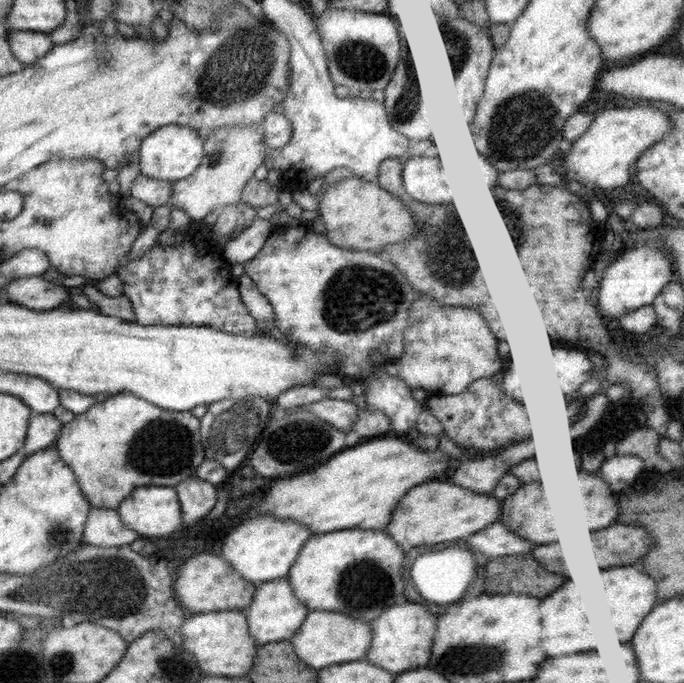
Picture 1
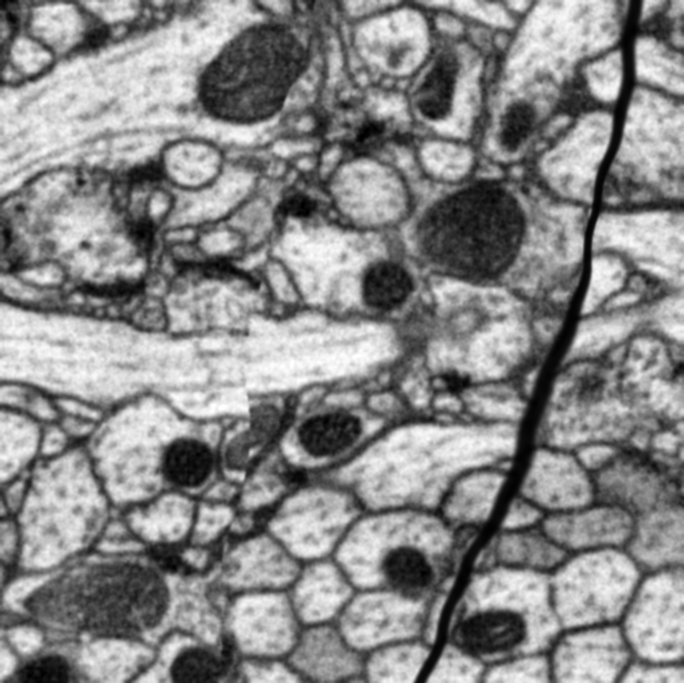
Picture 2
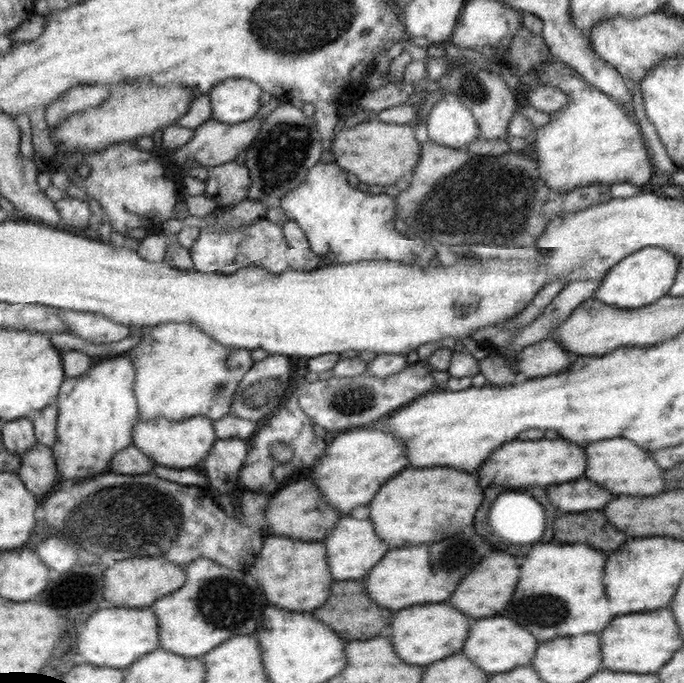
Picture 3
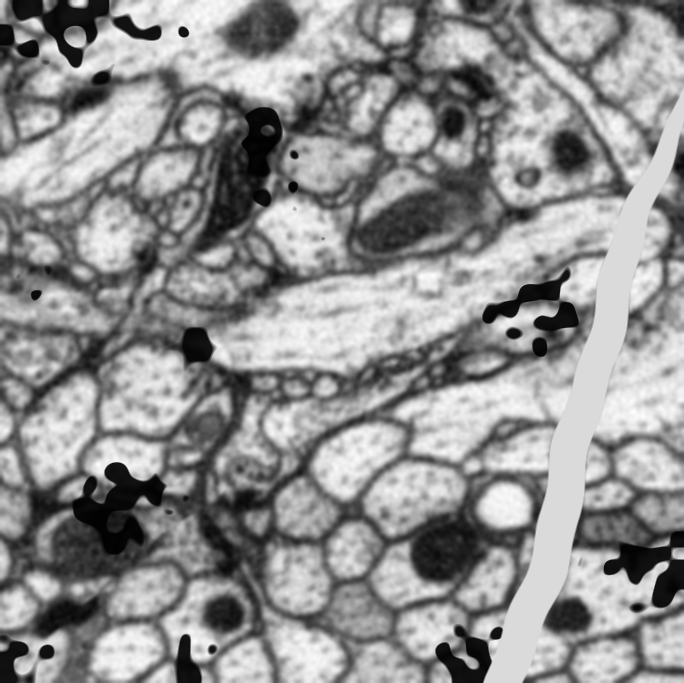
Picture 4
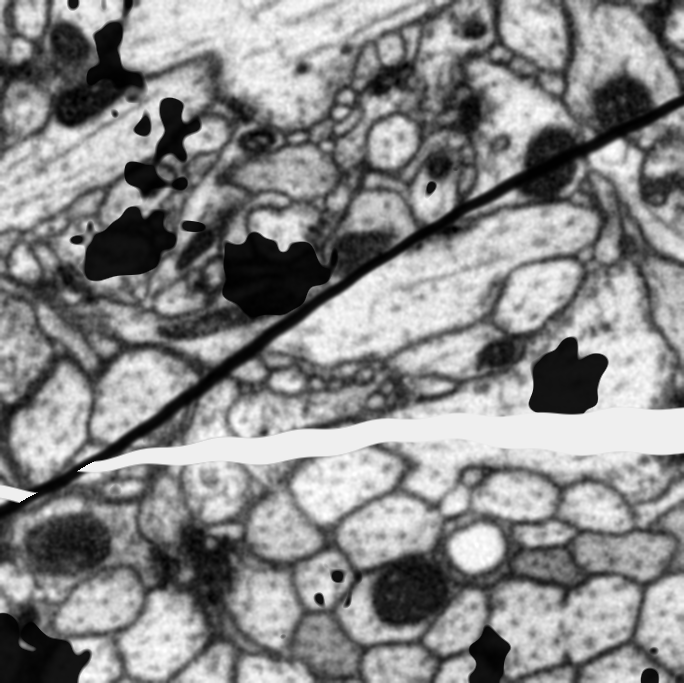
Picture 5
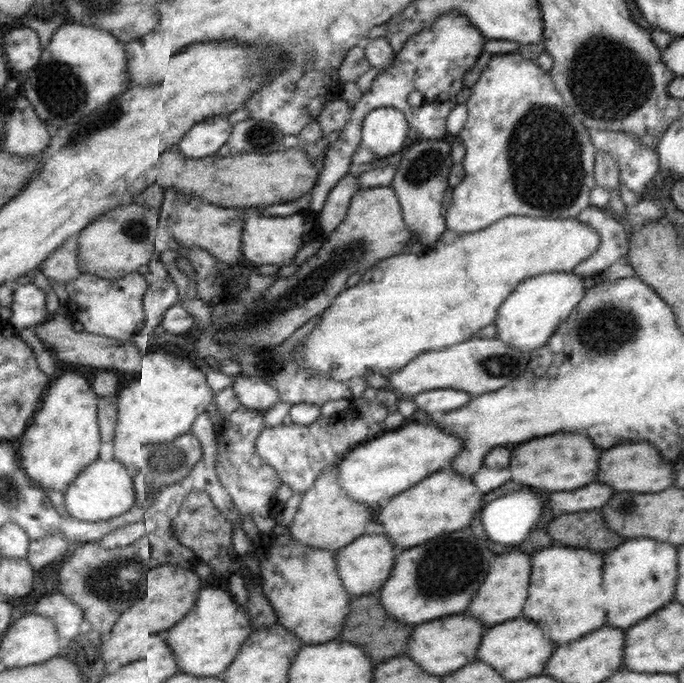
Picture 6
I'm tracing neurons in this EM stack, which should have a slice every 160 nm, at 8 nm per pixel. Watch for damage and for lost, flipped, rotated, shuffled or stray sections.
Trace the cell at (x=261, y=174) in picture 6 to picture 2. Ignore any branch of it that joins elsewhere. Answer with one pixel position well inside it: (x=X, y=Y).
(x=373, y=195)

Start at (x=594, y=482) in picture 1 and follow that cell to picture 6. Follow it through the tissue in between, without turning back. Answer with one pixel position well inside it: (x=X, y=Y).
(x=633, y=467)

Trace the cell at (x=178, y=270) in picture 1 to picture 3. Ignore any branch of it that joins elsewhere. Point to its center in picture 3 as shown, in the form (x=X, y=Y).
(x=260, y=247)

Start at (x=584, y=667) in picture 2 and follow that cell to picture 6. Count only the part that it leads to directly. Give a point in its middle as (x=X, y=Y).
(x=675, y=636)

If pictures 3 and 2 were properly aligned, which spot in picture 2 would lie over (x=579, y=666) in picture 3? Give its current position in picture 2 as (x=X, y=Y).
(x=543, y=681)

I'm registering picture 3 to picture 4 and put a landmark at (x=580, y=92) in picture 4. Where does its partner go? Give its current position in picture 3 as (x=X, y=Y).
(x=609, y=88)

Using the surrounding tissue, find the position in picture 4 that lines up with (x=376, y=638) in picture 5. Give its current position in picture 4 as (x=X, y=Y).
(x=422, y=594)

